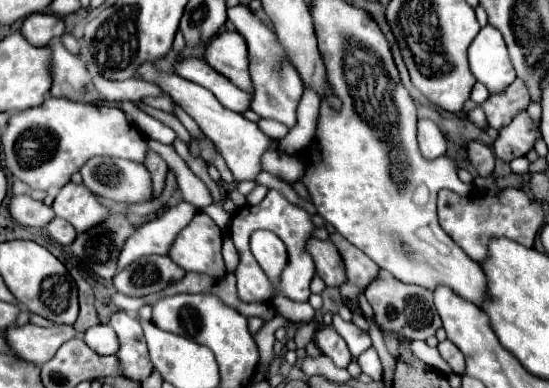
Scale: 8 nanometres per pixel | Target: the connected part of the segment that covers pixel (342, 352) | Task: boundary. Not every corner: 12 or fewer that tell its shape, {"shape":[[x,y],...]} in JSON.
{"shape":[[334,327],[320,329],[314,341],[337,367],[352,357]]}

